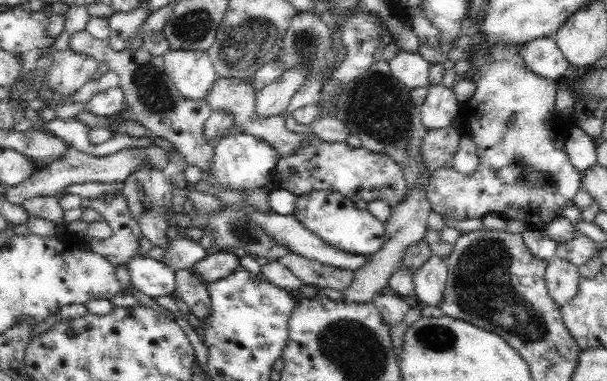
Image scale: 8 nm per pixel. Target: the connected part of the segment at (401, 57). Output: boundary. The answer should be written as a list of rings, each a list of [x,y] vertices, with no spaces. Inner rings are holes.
[[[400,50],[388,62],[390,76],[400,80],[409,90],[424,87],[428,82],[428,69],[431,63],[423,59],[418,52]]]

